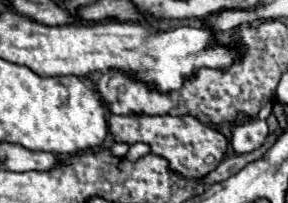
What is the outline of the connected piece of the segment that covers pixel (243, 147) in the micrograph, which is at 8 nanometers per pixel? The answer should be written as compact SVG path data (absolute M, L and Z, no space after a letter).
M254 118L252 122L240 124L232 132L232 148L234 154L248 154L260 148L268 138L268 124L264 120Z

